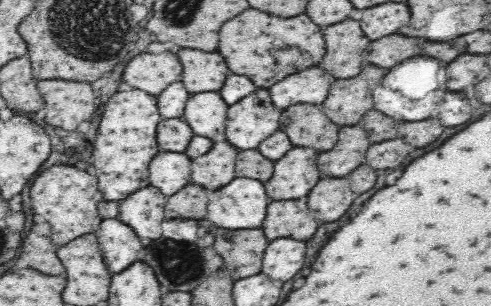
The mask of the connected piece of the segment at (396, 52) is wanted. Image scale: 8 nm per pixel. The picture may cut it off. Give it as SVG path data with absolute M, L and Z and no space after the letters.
M389 35L383 39L371 41L371 47L367 47L367 55L363 55L363 59L379 67L395 67L397 63L419 55L419 51L421 51L419 39Z

